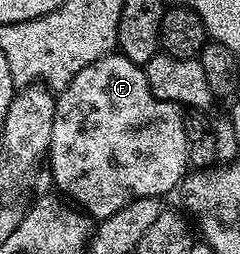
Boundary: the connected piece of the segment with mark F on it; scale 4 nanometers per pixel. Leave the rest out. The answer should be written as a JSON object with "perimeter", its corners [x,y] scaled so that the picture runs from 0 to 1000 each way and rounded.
{"perimeter":[[[467,205],[438,217],[421,236],[338,268],[304,315],[263,354],[242,358],[229,394],[229,453],[221,457],[221,535],[213,539],[213,587],[204,594],[204,638],[213,622],[213,701],[229,713],[229,732],[267,783],[292,787],[317,815],[342,819],[383,862],[425,866],[471,850],[471,835],[504,835],[521,803],[538,803],[575,780],[675,783],[679,764],[696,764],[713,744],[742,736],[758,720],[788,669],[779,630],[779,524],[771,520],[771,449],[733,406],[692,402],[654,378],[621,346],[621,315],[600,264],[554,252],[521,217]]]}

